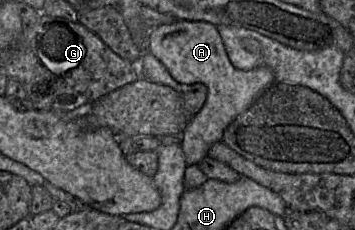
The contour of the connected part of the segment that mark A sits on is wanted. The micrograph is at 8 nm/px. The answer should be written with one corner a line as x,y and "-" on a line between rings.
175,20
171,24
150,29
147,51
160,60
181,85
203,83
208,88
203,107
190,118
180,135
187,165
198,164
214,143
222,141
226,127
260,94
276,83
273,72
267,66
248,71
234,67
217,27
205,21

